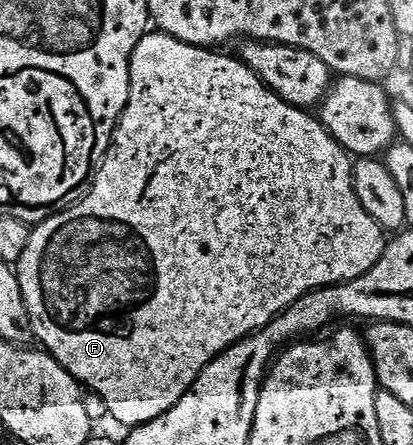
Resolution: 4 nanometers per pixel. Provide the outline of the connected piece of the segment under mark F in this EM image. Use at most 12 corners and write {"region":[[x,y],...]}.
{"region":[[148,32],[17,263],[126,427],[388,238],[323,122]]}

